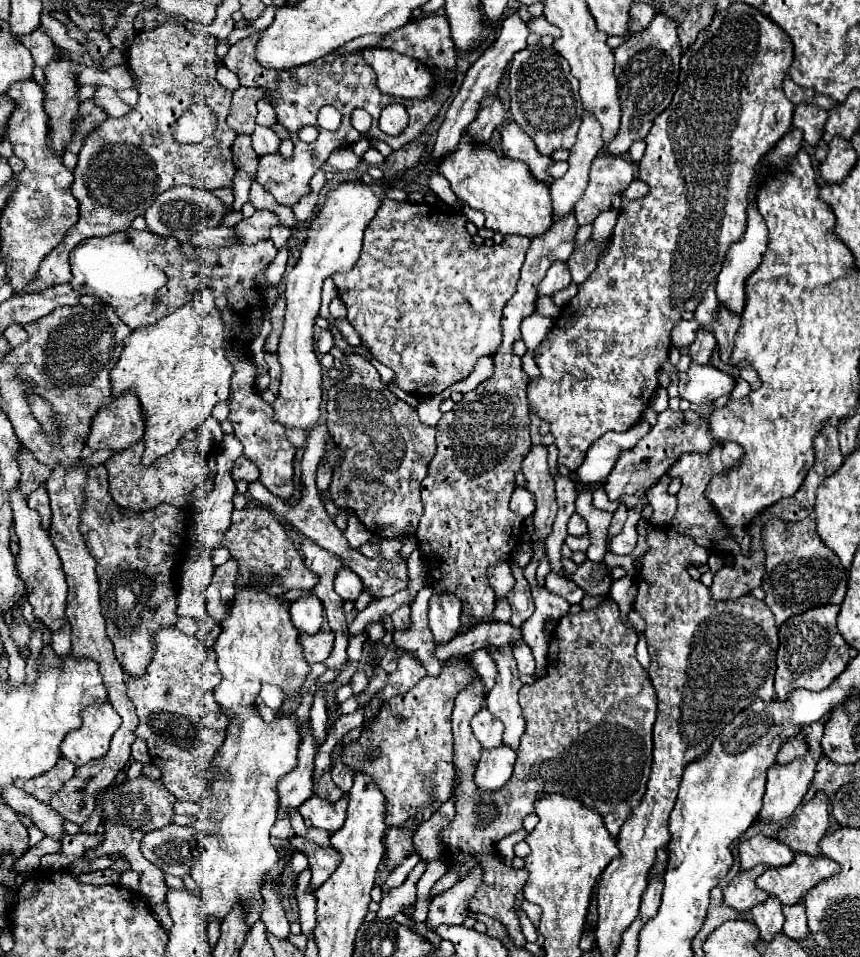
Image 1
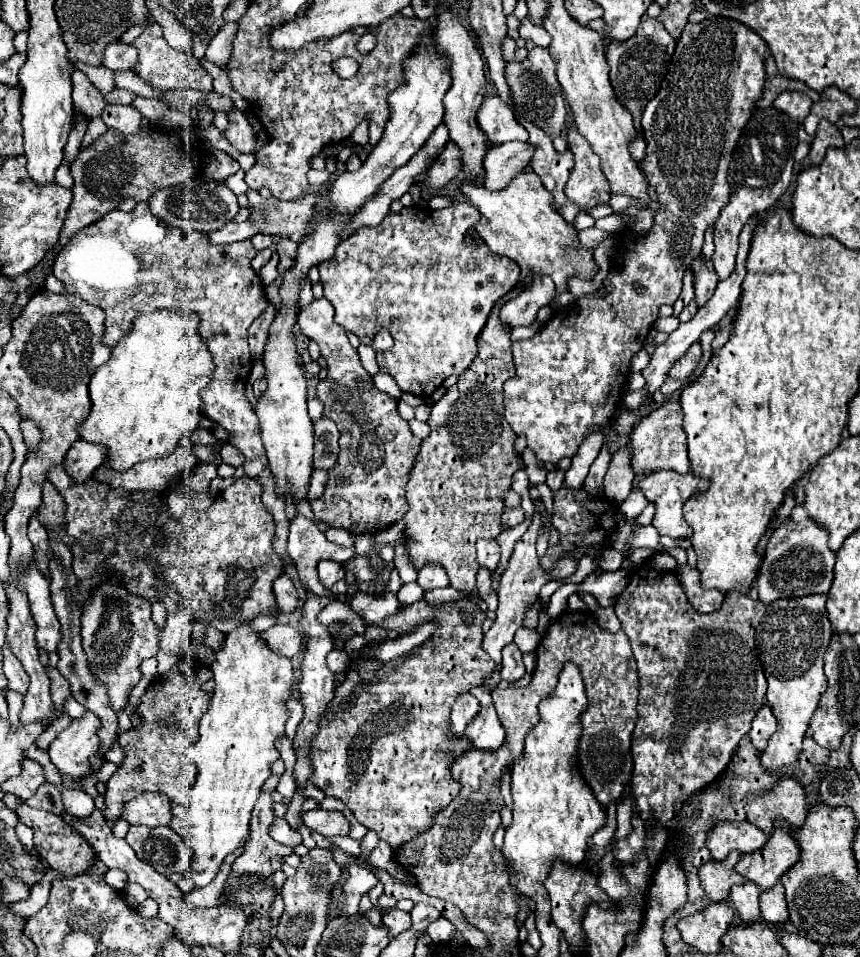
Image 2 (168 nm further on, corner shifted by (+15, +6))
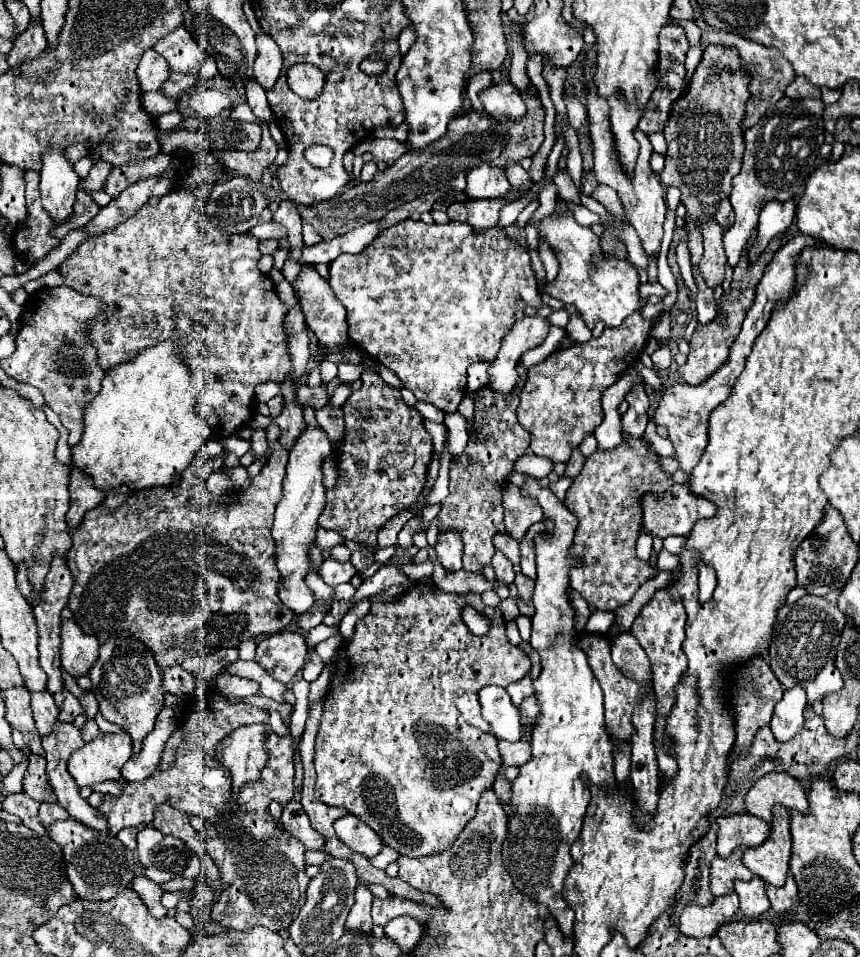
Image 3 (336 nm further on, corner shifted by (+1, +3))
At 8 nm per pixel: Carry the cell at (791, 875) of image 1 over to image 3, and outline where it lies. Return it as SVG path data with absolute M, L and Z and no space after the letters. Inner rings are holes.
M775 804L769 838L761 846L745 850L743 864L751 870L753 866L759 866L759 862L763 862L761 872L757 872L755 876L763 878L767 884L783 886L785 876L789 872L789 858L791 858L789 810L783 808L781 804Z

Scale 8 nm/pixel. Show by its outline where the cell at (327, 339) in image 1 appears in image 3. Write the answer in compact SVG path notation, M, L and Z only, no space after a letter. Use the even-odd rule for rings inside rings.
M323 360L321 362L321 386L329 384L335 376L337 376L337 366L333 362L329 362L329 360Z

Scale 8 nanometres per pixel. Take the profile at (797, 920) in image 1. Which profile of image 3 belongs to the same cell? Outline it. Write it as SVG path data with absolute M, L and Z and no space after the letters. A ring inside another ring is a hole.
M791 872L787 874L787 882L777 888L777 886L767 886L767 898L771 902L771 908L775 912L785 912L791 910L799 904L799 896L797 896L797 884L791 876Z

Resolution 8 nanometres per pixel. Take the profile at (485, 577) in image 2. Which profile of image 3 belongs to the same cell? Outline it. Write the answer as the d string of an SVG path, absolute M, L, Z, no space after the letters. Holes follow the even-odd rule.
M495 550L493 554L493 560L491 560L491 566L495 568L495 576L499 582L511 586L513 584L513 578L515 578L515 570L513 570L513 564L507 560L507 556L503 556L503 552Z

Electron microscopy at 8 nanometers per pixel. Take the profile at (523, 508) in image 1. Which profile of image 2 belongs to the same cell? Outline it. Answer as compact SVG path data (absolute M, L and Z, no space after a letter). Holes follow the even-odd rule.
M505 507L503 511L503 525L505 527L513 527L513 525L519 525L523 521L523 509L521 507Z

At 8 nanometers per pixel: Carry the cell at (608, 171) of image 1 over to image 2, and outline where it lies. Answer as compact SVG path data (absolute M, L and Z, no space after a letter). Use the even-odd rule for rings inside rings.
M575 127L569 131L569 149L575 155L575 167L565 185L567 199L579 205L583 213L591 207L609 203L609 181L605 181L605 175L601 173L601 159Z

